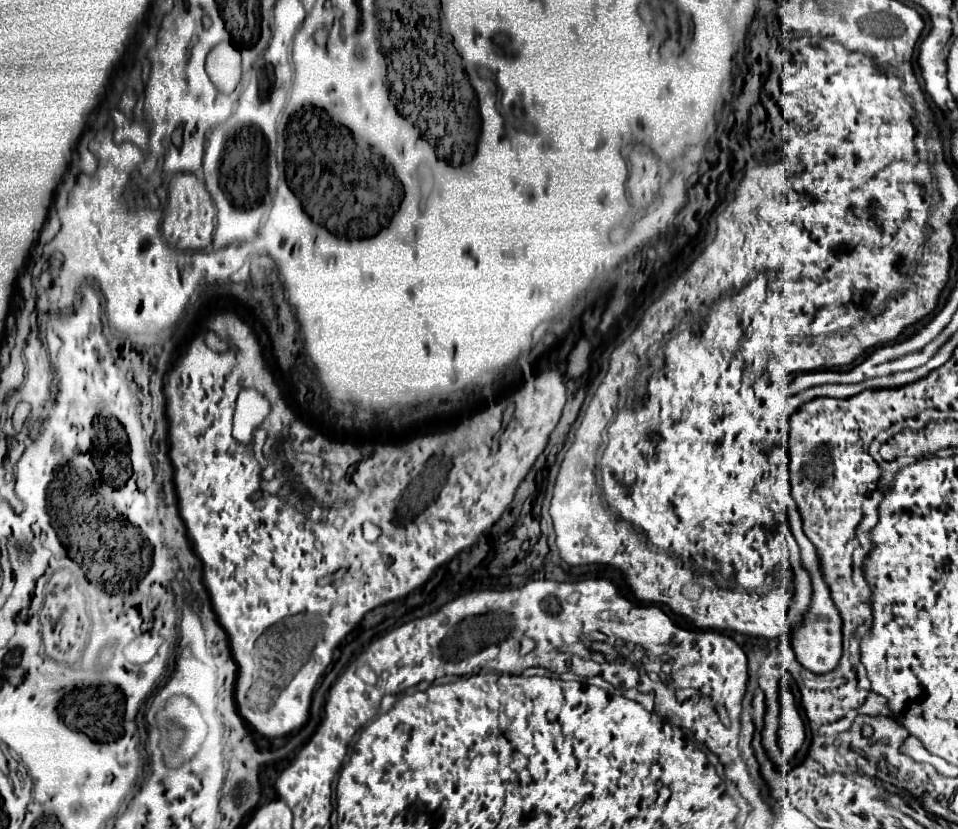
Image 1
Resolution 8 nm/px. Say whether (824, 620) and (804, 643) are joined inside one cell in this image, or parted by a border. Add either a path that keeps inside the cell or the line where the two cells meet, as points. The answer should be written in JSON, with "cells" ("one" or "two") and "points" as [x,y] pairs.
{"cells":"one","points":[[814,640]]}

